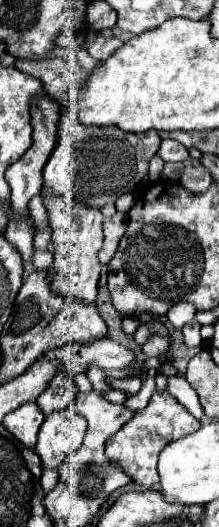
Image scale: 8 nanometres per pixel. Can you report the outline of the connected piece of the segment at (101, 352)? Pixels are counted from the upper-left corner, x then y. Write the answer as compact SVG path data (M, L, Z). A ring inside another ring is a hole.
M99 339L97 343L87 345L69 343L49 351L47 357L57 359L59 361L57 369L65 369L69 379L73 379L75 375L83 373L87 367L93 365L107 371L107 369L123 369L131 361L135 361L135 355L129 349L111 339Z

